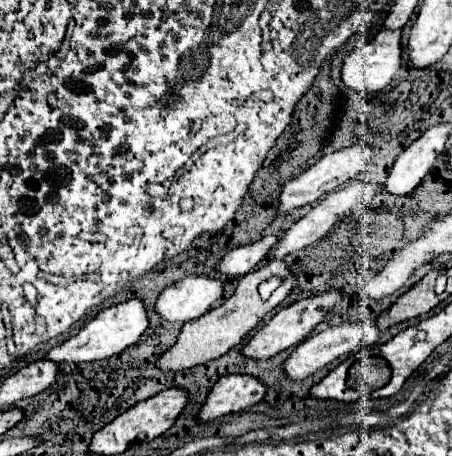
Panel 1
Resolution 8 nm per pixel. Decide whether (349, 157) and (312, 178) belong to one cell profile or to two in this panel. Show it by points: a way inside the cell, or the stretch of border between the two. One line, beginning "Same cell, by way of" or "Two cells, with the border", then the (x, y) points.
Same cell, by way of (330, 173)

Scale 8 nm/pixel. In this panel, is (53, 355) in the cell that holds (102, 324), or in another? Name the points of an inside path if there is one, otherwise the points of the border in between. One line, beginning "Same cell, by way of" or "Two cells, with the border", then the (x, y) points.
Same cell, by way of (78, 341)

